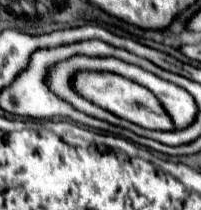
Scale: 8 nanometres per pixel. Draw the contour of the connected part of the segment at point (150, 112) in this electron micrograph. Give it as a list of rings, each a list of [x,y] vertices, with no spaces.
[[[79,70],[79,72],[75,72],[71,86],[81,98],[85,98],[85,100],[101,106],[103,110],[107,110],[119,118],[125,118],[137,126],[143,126],[149,130],[173,130],[173,122],[167,116],[167,112],[163,110],[161,102],[147,88],[143,88],[143,86],[139,86],[139,84],[119,76],[119,74]]]

